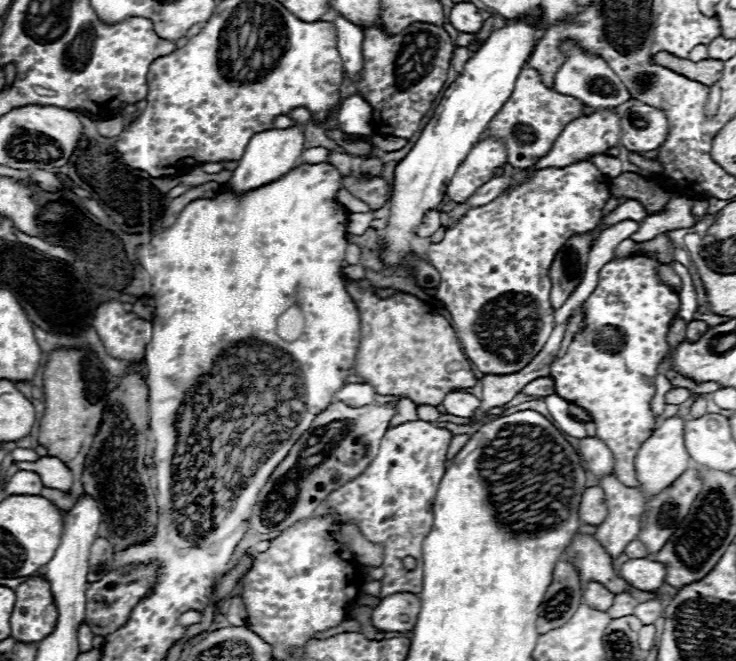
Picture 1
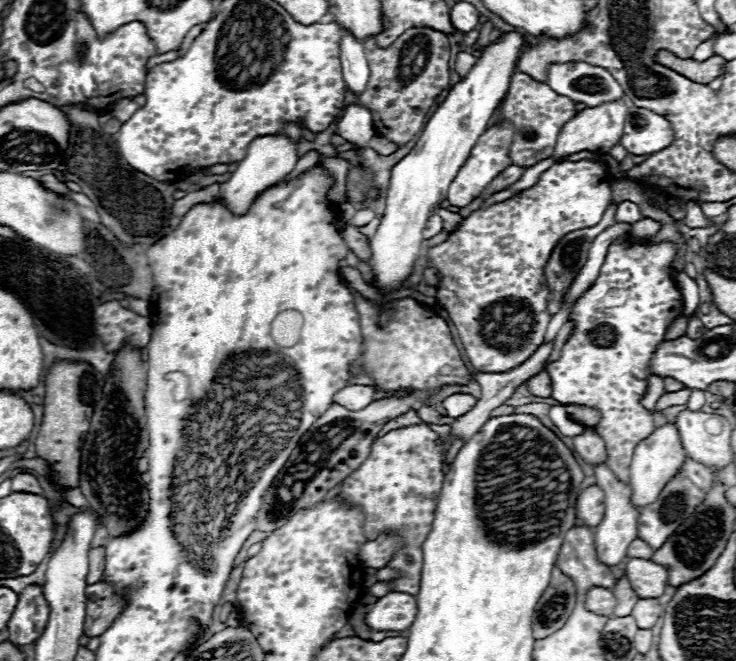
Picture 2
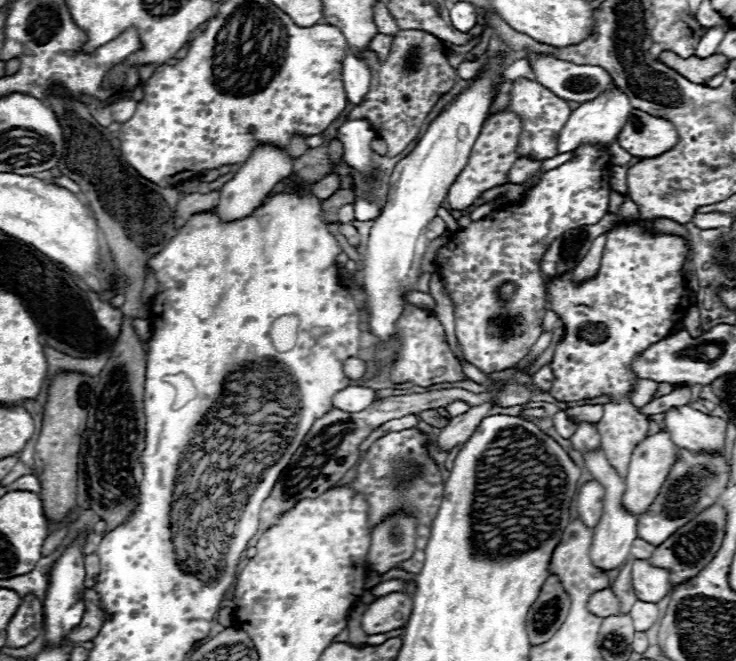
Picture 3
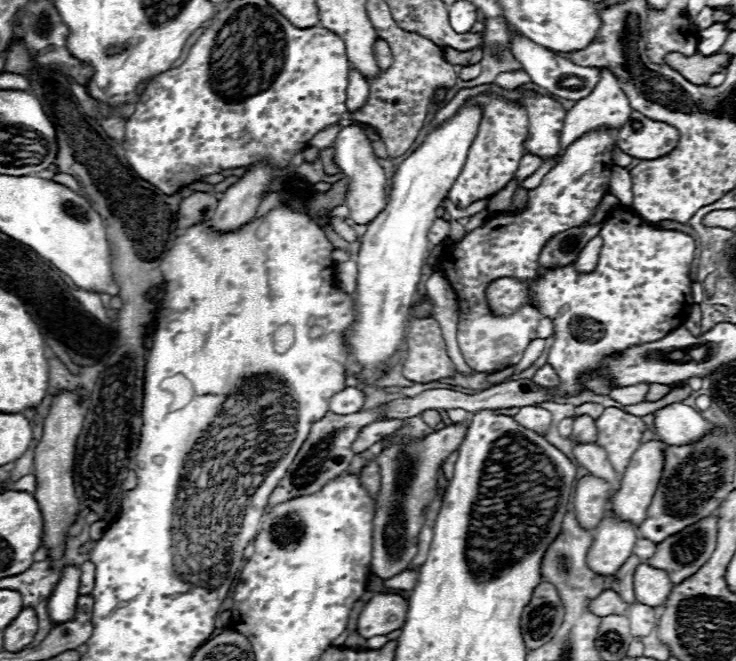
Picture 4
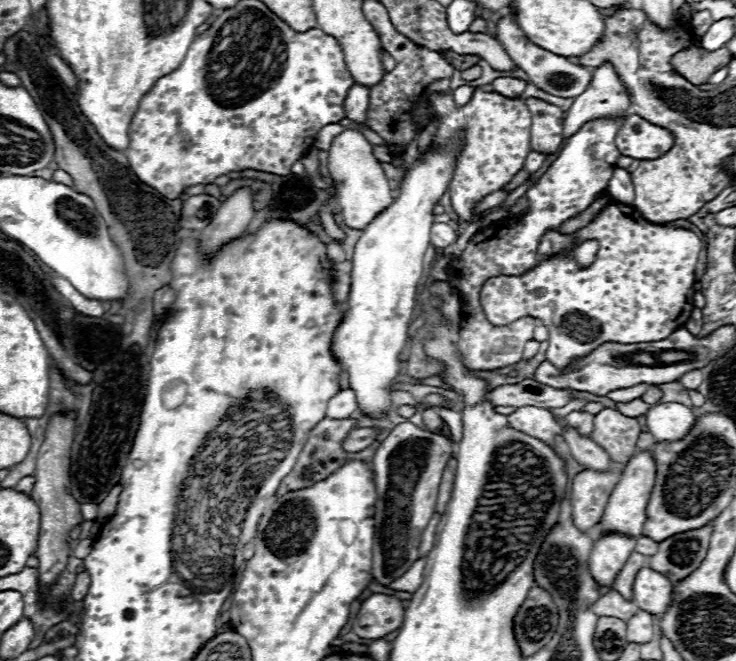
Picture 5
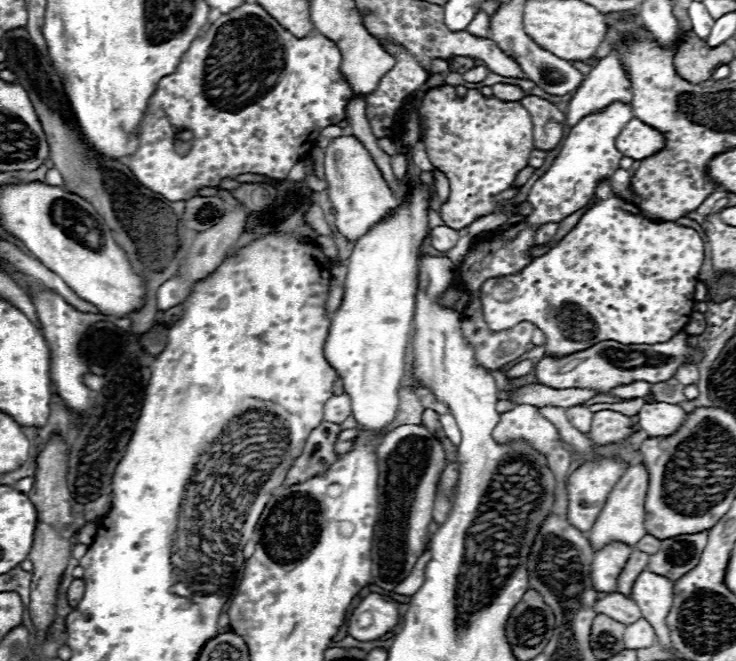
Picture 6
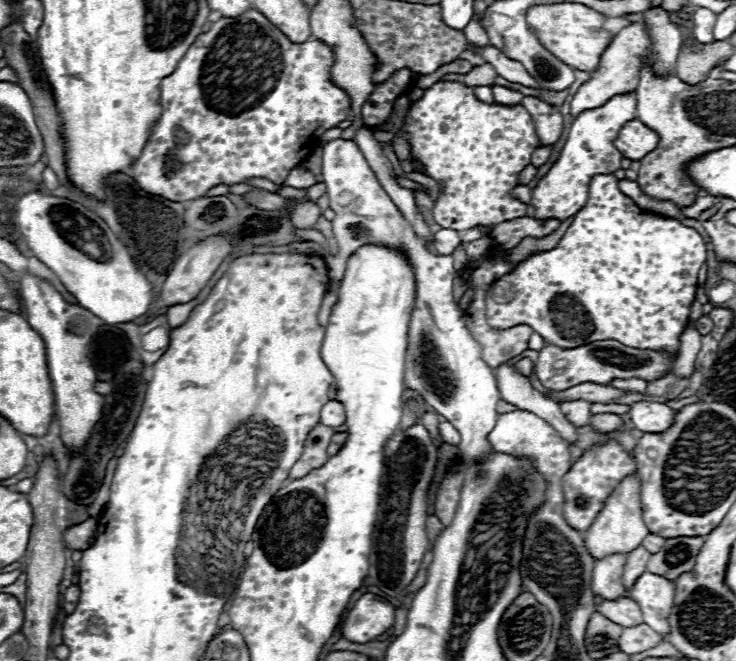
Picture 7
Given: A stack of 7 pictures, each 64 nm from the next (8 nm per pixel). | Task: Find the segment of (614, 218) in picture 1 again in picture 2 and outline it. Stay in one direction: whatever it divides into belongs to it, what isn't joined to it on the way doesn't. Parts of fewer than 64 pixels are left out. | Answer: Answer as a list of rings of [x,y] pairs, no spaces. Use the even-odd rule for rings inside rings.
[[[624,200],[624,202],[620,202],[618,204],[618,208],[616,208],[616,222],[638,222],[638,220],[642,220],[644,216],[640,214],[640,208],[638,208],[638,204],[634,204],[634,202],[630,202],[630,200]]]

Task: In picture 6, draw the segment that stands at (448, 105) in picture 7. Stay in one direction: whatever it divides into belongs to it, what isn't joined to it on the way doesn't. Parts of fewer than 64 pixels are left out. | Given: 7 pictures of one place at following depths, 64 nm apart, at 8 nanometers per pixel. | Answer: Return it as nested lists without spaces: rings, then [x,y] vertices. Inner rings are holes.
[[[440,86],[428,90],[418,114],[426,126],[424,142],[426,142],[428,158],[450,180],[450,196],[448,202],[442,204],[442,212],[440,212],[444,224],[452,226],[454,230],[462,230],[480,216],[488,216],[492,212],[514,212],[512,204],[498,204],[492,198],[502,190],[508,190],[516,174],[528,166],[530,152],[534,150],[532,120],[528,110],[520,102],[504,102],[496,96],[486,98],[482,96],[480,90],[468,90],[464,98],[458,98],[454,86]]]

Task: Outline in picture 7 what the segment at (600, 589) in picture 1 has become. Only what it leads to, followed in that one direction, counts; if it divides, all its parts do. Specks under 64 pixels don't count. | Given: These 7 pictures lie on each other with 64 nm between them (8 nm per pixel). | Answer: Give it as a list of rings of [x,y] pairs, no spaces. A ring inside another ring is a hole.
[[[622,596],[618,600],[604,600],[602,604],[596,606],[596,612],[604,614],[608,620],[612,620],[624,628],[644,622],[640,606],[636,602],[632,602],[632,598],[628,598],[628,596]]]

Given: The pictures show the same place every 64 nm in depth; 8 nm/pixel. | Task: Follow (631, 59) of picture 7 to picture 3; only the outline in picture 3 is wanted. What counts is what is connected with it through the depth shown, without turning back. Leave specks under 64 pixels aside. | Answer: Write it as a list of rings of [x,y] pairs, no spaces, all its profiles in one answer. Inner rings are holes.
[[[618,88],[612,90],[610,94],[602,94],[600,98],[596,98],[596,102],[580,104],[576,110],[572,110],[568,122],[564,124],[564,128],[562,128],[560,136],[558,136],[558,152],[560,154],[572,152],[572,150],[576,150],[582,144],[604,144],[604,146],[610,146],[618,138],[624,122],[628,120],[630,110],[632,110],[632,106],[628,102],[628,96],[624,92],[620,92]]]

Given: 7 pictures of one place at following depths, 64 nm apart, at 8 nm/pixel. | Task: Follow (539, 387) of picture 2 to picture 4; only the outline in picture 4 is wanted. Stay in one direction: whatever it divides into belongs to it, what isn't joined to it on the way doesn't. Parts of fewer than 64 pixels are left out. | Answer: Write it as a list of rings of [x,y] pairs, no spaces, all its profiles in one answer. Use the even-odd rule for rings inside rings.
[[[546,364],[546,366],[542,366],[542,368],[534,374],[532,382],[536,382],[538,386],[544,386],[544,388],[554,388],[554,386],[558,384],[558,376],[556,376],[554,368],[552,368],[550,364]]]

